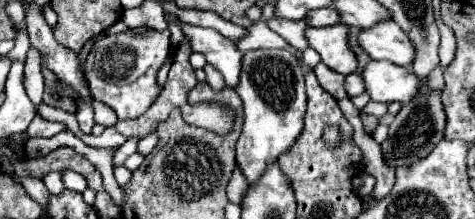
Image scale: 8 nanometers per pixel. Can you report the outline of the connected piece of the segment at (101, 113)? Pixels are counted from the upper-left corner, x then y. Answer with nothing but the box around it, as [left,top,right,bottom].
[94,102,118,126]

